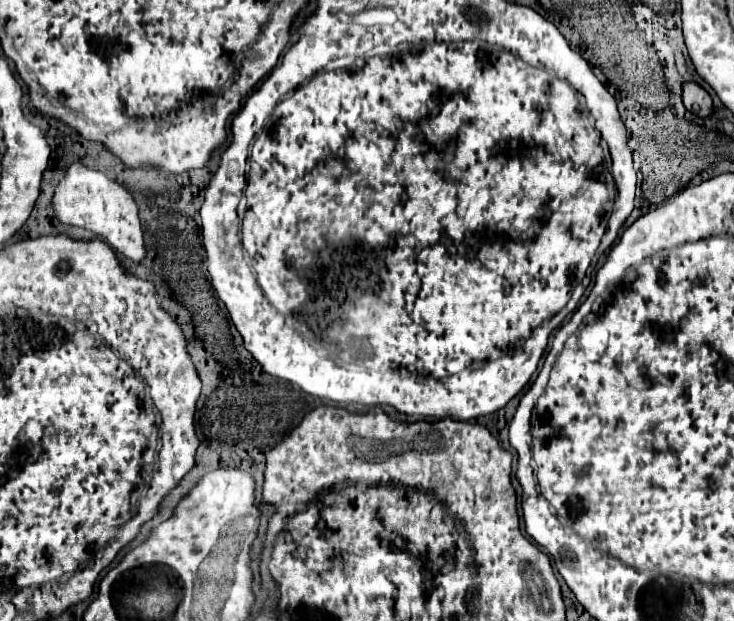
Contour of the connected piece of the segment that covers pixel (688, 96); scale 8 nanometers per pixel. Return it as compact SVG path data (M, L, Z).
M682 82L682 102L690 112L694 112L700 118L710 116L712 112L710 94L696 82Z

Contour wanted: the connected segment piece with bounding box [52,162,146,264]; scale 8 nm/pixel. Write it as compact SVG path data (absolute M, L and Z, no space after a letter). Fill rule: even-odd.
M74 162L66 168L62 180L58 182L52 198L52 208L60 224L78 226L94 234L98 240L106 240L108 246L132 262L142 264L146 258L144 250L144 238L142 228L138 220L136 204L126 188L122 188L118 182L110 180L106 174L96 172L82 162Z

